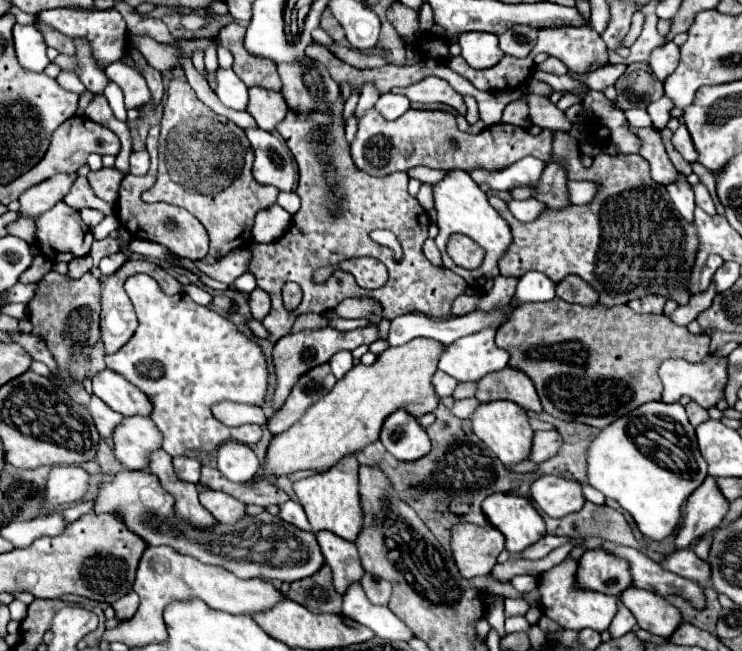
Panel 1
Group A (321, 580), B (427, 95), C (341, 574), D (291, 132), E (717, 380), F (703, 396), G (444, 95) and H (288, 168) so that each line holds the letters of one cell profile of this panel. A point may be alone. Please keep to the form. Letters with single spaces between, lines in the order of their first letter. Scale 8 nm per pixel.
A
B G
C
D
E F
H

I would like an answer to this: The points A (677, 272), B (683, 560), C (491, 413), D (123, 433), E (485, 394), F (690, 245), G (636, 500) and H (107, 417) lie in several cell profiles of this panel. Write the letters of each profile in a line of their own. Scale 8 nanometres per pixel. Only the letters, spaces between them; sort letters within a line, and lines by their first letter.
A F
B
C
D
E
G
H

